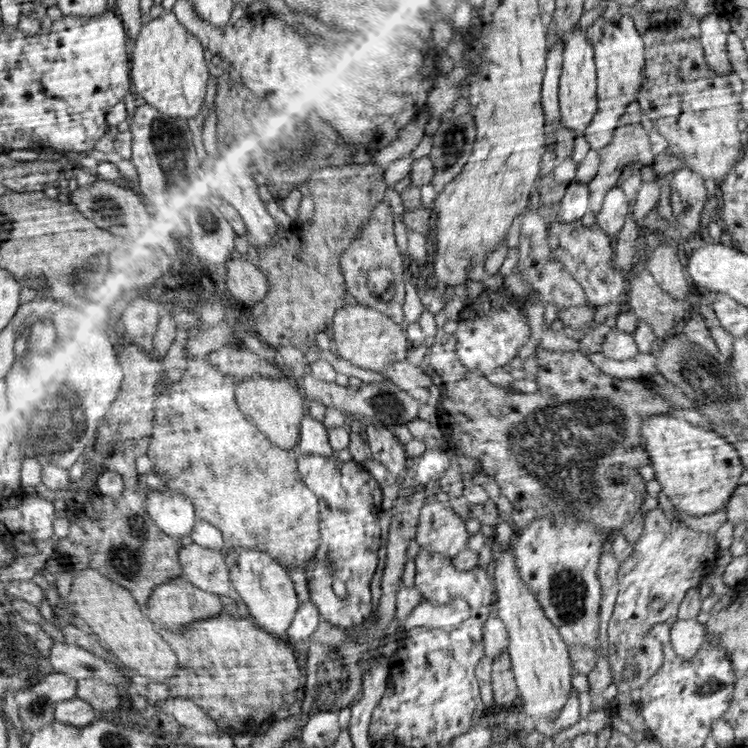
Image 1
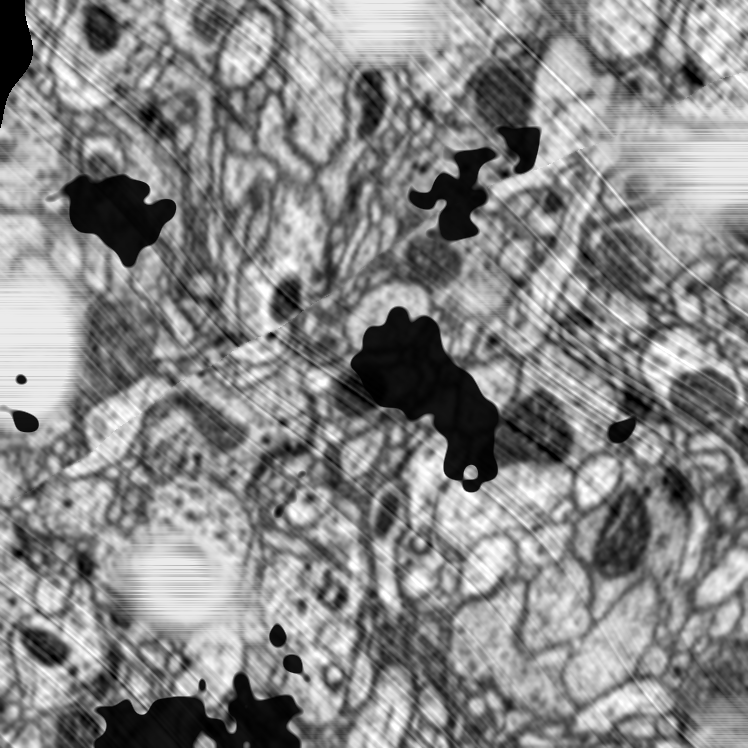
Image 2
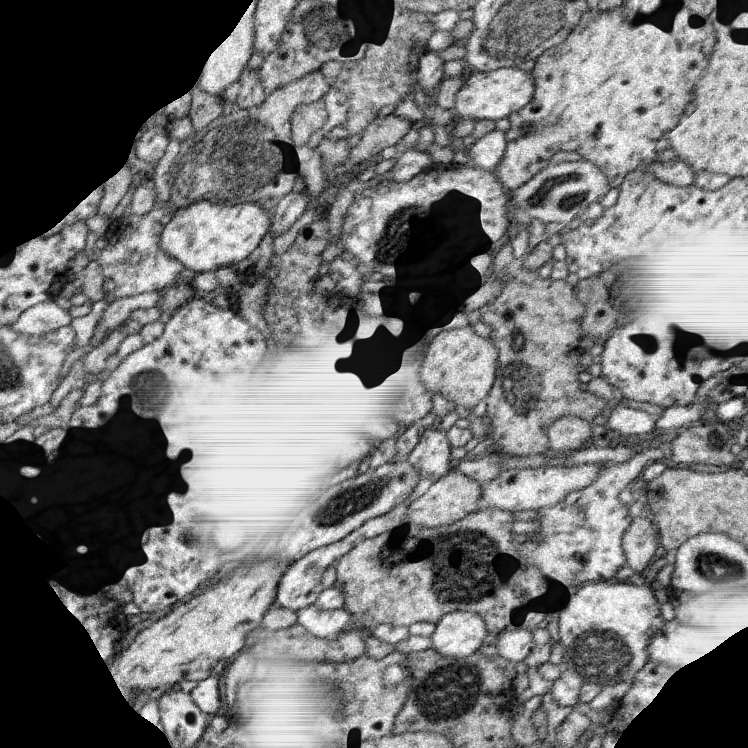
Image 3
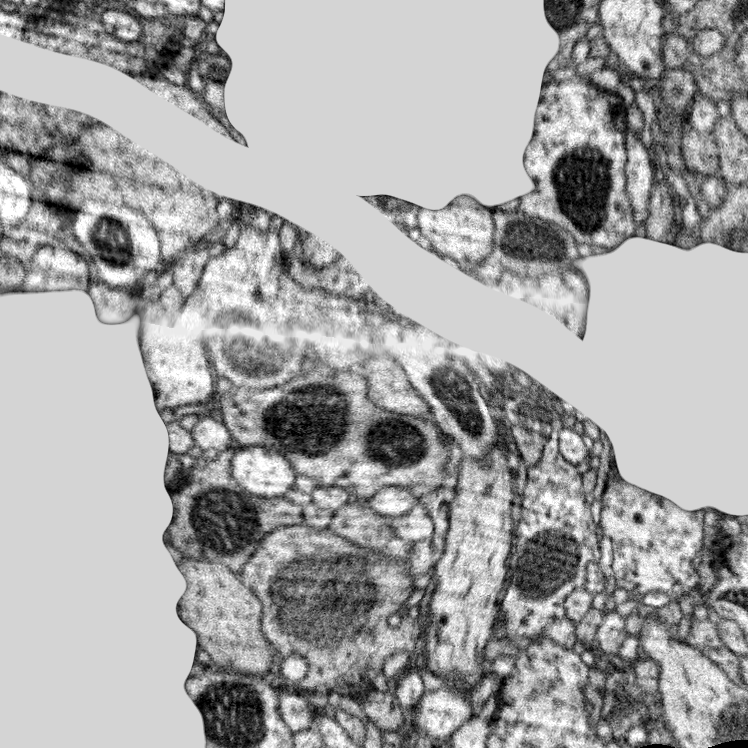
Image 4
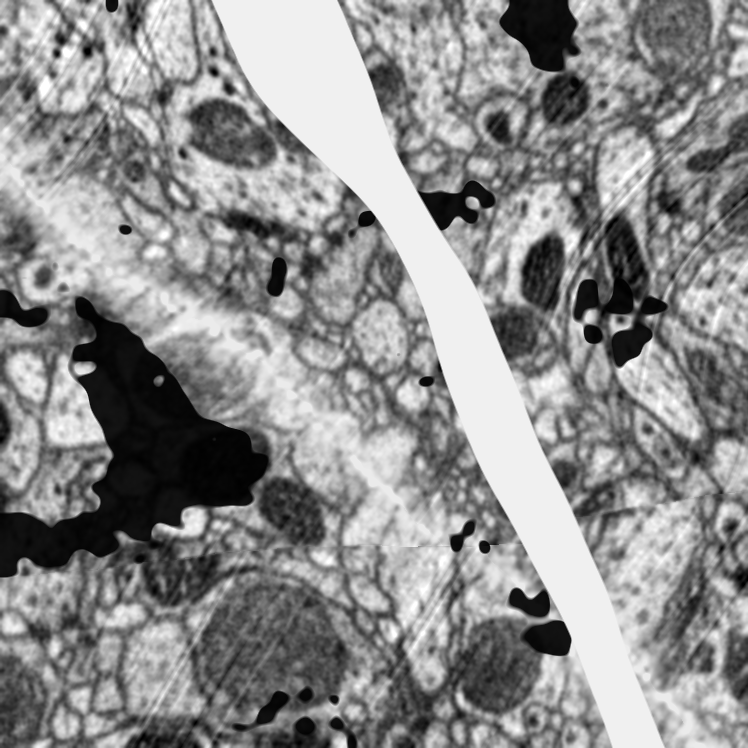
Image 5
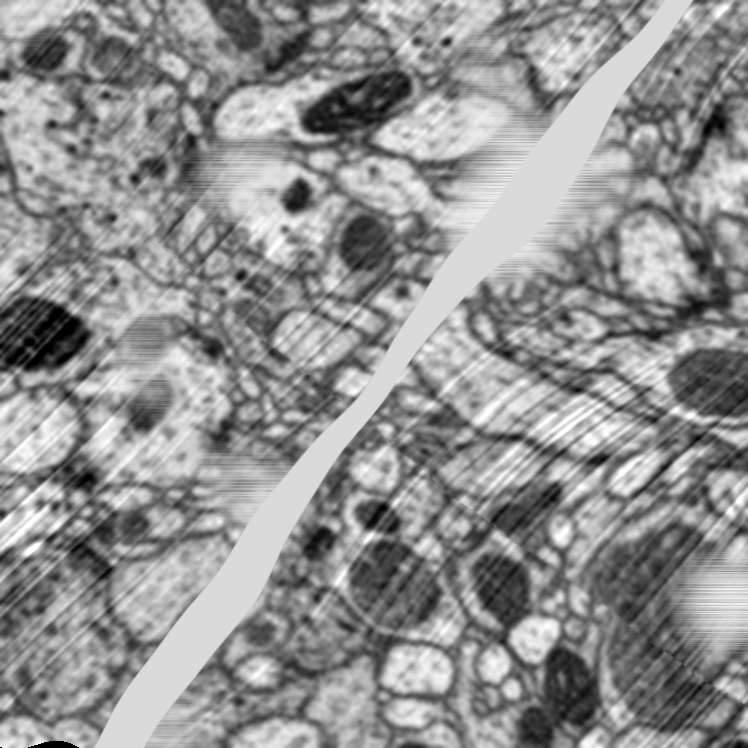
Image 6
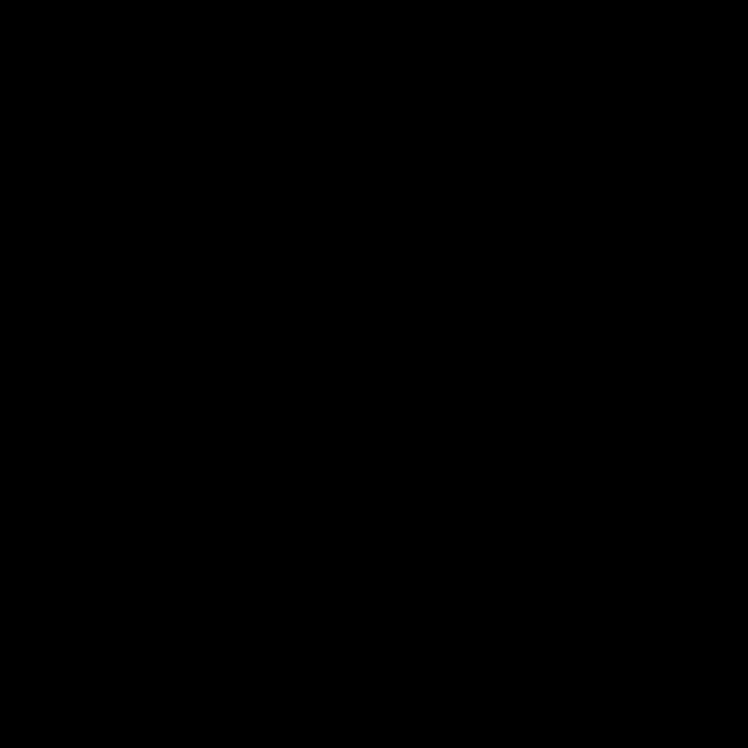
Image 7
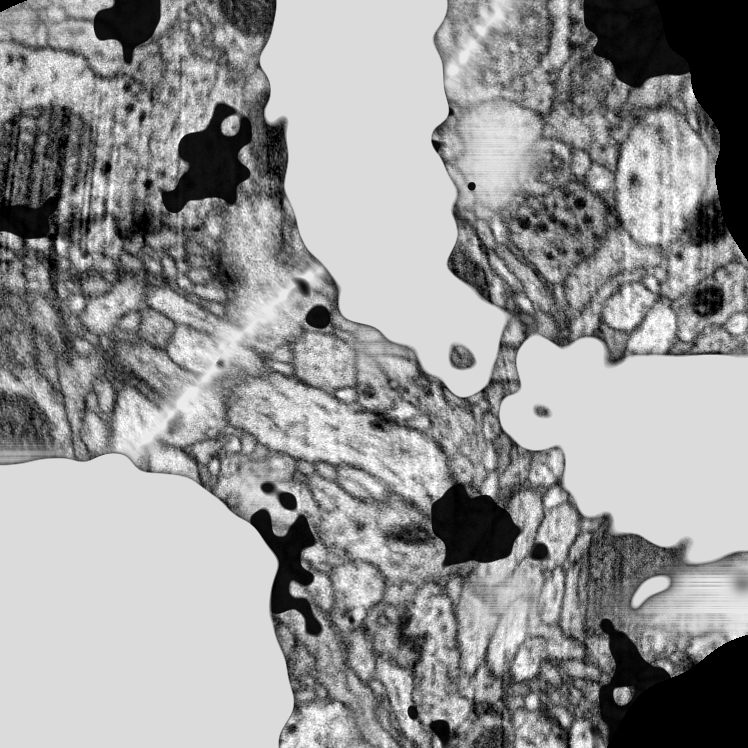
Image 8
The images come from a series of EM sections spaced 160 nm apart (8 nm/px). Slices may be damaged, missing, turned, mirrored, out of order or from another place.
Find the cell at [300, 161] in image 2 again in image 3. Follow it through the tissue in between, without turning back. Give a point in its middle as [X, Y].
[484, 153]

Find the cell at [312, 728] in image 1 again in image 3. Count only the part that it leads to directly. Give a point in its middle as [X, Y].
[205, 695]

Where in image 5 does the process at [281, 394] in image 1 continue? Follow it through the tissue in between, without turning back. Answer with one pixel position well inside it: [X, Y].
[318, 467]

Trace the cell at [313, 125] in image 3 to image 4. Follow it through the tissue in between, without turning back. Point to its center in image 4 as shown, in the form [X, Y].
[737, 159]

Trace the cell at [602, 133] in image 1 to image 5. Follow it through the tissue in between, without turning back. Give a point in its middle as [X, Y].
[681, 29]

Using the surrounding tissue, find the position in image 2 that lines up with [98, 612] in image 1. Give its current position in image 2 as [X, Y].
[644, 629]

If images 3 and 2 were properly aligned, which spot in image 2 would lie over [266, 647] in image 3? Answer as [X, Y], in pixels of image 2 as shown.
[443, 641]

